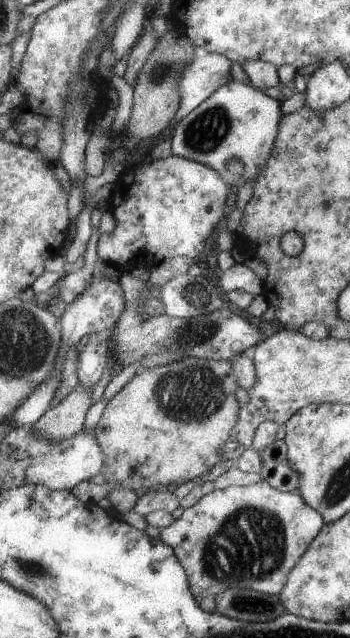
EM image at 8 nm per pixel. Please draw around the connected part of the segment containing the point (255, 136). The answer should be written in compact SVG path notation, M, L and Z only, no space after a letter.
M232 79L191 111L187 117L184 117L171 137L174 155L213 167L215 171L223 175L223 179L227 180L227 185L239 187L243 182L256 182L273 153L275 141L279 135L279 123L283 119L283 111L281 111L282 103L278 99L272 99L261 89L251 86L251 83Z

